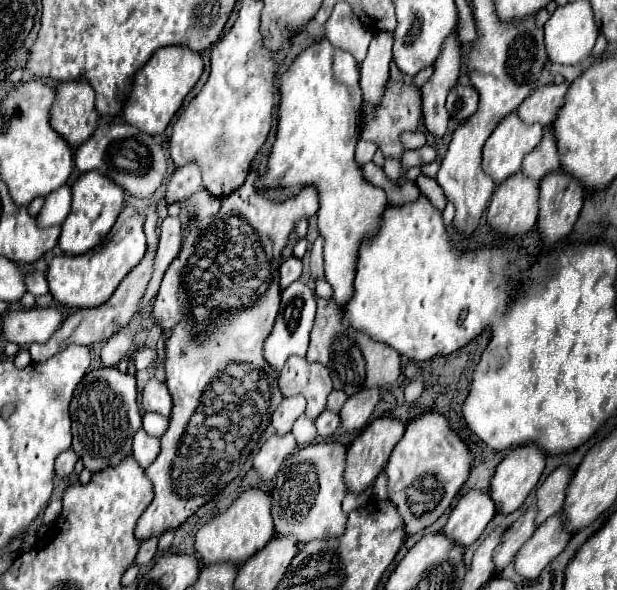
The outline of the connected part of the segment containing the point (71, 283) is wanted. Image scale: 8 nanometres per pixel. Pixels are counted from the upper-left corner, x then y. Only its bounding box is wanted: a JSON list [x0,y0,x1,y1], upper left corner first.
[46,206,146,308]

